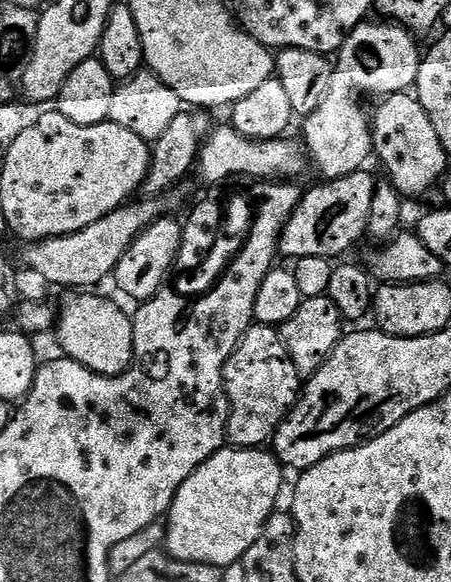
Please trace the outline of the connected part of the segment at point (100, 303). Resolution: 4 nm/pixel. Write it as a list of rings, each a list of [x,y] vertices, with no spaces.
[[[72,293],[58,307],[58,322],[54,335],[60,338],[65,356],[78,361],[86,369],[99,375],[121,375],[132,365],[134,329],[132,315],[124,312],[116,303],[96,295],[100,293]]]

